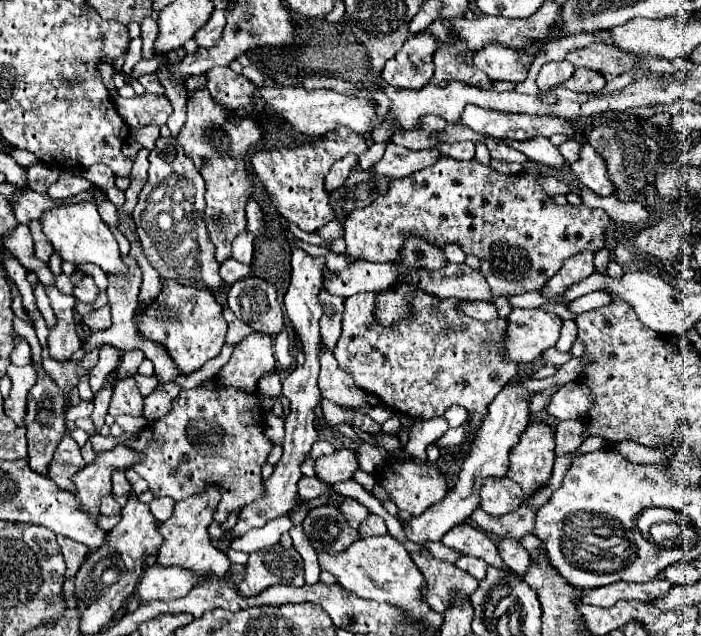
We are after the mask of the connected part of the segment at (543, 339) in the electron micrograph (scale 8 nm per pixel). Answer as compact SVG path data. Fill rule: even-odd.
M511 309L511 313L507 315L507 333L501 343L501 347L505 349L503 357L517 365L535 363L549 347L555 347L559 339L559 329L561 319L553 313L545 313L541 309Z

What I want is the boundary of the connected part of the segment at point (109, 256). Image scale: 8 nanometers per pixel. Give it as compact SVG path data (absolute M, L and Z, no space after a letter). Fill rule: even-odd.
M81 201L75 205L61 205L45 211L39 219L45 237L53 245L53 251L59 253L63 261L71 263L95 263L105 273L127 273L127 267L121 261L117 241L109 227L103 223L97 205L93 201Z

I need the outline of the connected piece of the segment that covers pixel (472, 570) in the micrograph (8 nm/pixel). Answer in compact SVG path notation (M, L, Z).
M463 555L463 557L459 557L459 559L455 561L455 565L457 565L461 571L469 573L471 577L475 577L477 581L481 581L481 579L485 577L485 573L487 573L487 565L485 565L485 561L481 561L481 559L477 559L477 557Z

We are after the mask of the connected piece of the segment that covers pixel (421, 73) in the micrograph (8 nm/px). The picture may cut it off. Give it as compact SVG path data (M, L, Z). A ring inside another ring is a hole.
M411 35L403 49L385 63L385 69L381 71L381 77L385 79L387 85L395 89L421 89L425 87L431 77L433 77L433 53L435 53L437 43L429 35Z

